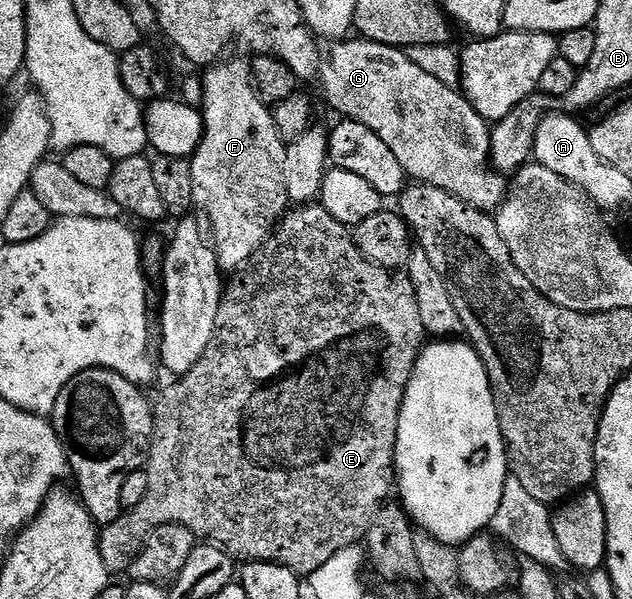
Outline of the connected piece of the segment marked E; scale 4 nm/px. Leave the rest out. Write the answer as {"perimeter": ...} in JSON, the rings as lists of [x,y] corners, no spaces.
{"perimeter":[[[311,202],[287,211],[274,231],[266,237],[265,242],[262,244],[262,249],[258,251],[253,263],[241,274],[235,275],[231,280],[234,281],[232,281],[231,284],[229,281],[229,283],[225,285],[222,294],[222,305],[218,311],[218,317],[216,318],[216,331],[212,334],[212,342],[208,342],[208,350],[204,350],[204,354],[200,354],[200,362],[196,362],[196,366],[192,366],[192,370],[188,370],[188,374],[177,377],[177,379],[173,381],[174,385],[172,385],[171,388],[164,389],[162,397],[158,400],[158,404],[156,400],[156,403],[153,405],[154,438],[150,441],[150,455],[147,456],[144,465],[144,471],[148,474],[148,494],[144,494],[144,502],[140,502],[140,506],[123,511],[122,516],[116,518],[116,522],[105,525],[98,533],[100,558],[104,558],[104,566],[111,574],[118,574],[118,572],[122,572],[122,574],[129,573],[130,564],[138,557],[138,551],[142,549],[147,536],[149,536],[155,528],[159,528],[165,524],[179,524],[188,530],[192,530],[192,534],[199,541],[209,542],[213,544],[215,548],[222,548],[230,556],[234,557],[235,561],[283,564],[284,567],[291,568],[293,572],[309,574],[318,570],[320,566],[324,566],[324,564],[328,562],[329,559],[332,559],[342,548],[357,545],[359,541],[365,537],[366,528],[372,522],[372,518],[378,513],[378,509],[391,499],[392,493],[395,491],[396,473],[394,471],[394,459],[396,458],[396,438],[400,430],[400,410],[404,402],[406,387],[412,378],[414,367],[418,361],[418,355],[422,353],[423,347],[428,340],[424,322],[420,322],[420,310],[416,306],[416,292],[409,276],[398,270],[381,268],[380,265],[372,263],[368,258],[364,258],[362,251],[354,244],[351,229],[336,218],[332,218],[332,214],[328,214],[328,210],[322,207],[321,203]]]}

